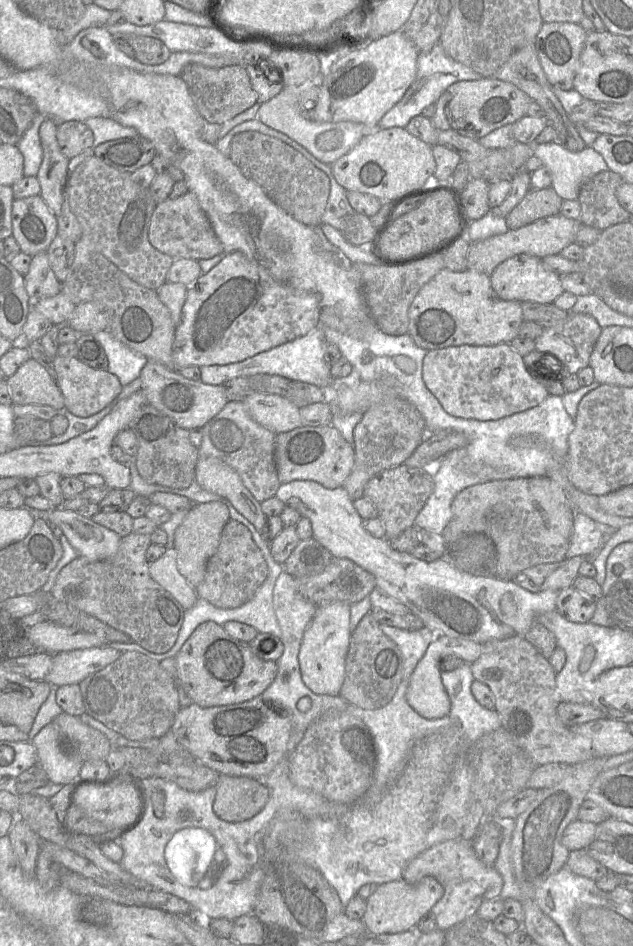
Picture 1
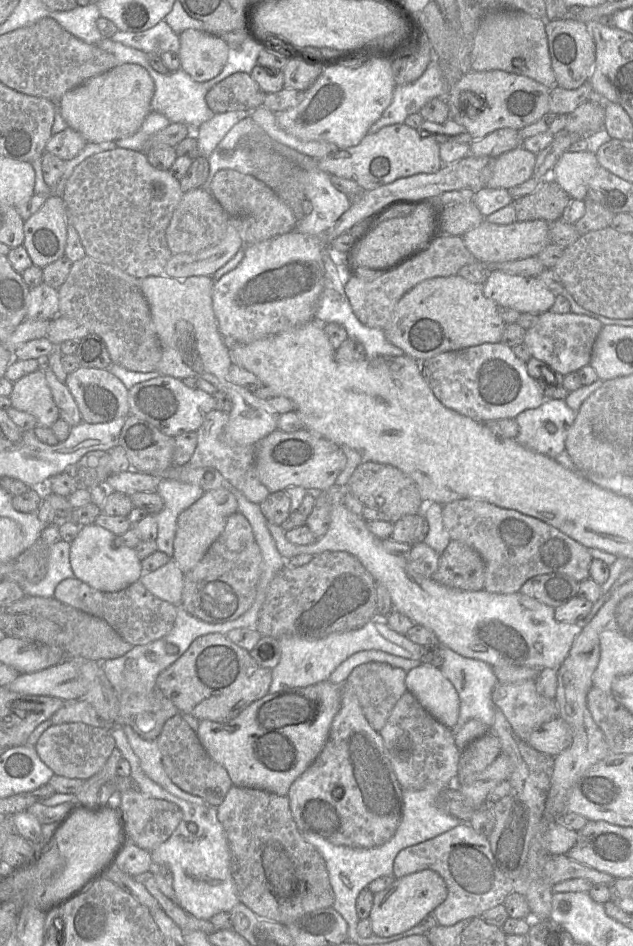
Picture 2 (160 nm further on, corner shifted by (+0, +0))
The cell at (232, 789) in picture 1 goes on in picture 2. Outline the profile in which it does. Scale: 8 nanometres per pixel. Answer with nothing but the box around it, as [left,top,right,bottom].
[216,785,335,925]

